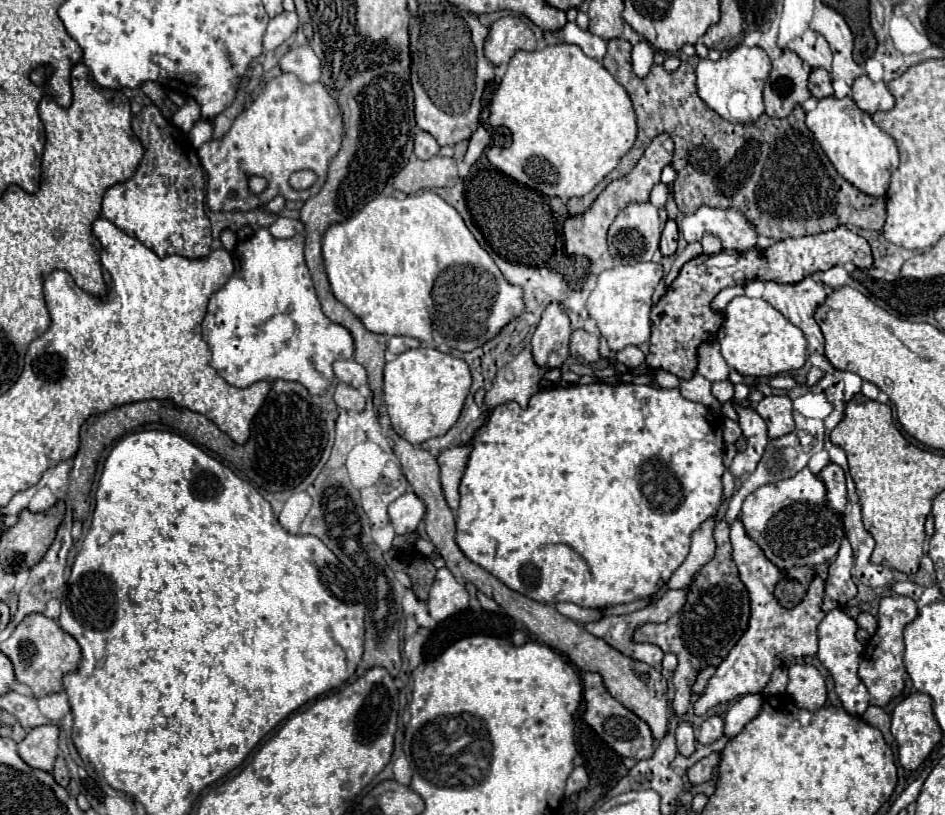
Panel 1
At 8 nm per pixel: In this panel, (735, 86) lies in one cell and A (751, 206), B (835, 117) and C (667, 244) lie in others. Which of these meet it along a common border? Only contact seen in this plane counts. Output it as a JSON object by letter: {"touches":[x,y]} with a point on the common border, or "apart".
{"A":{"touches":[716,111]},"B":"apart","C":"apart"}

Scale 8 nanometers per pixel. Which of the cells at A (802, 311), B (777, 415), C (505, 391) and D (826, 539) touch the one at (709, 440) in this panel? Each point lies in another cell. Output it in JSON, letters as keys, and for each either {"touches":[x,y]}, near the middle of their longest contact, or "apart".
{"A":"apart","B":"apart","C":{"touches":[516,402]},"D":"apart"}

